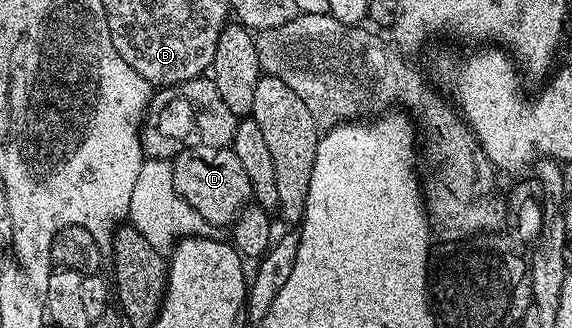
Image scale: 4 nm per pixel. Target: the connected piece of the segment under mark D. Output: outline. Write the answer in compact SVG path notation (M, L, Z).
M192 146L180 150L171 162L175 191L213 228L230 227L243 209L252 201L249 176L234 149Z

